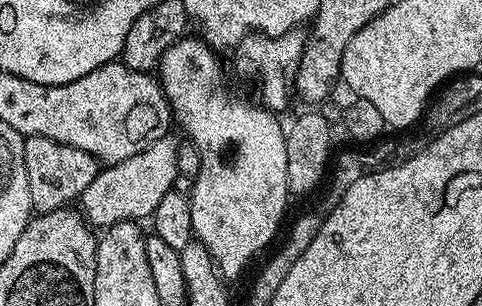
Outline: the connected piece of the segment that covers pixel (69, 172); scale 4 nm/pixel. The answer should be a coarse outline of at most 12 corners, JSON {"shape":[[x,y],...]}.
{"shape":[[24,137],[33,213],[79,201],[101,161],[74,146]]}

